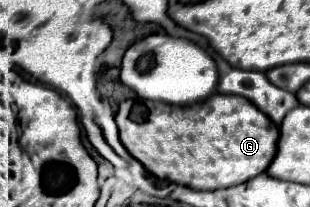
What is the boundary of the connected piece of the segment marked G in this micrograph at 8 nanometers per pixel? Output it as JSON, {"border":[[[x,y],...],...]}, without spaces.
{"border":[[[214,93],[212,99],[196,103],[192,107],[172,107],[168,103],[126,99],[120,103],[116,123],[120,129],[122,145],[152,175],[156,175],[158,179],[166,179],[202,191],[238,185],[244,183],[246,179],[252,179],[254,175],[264,173],[276,155],[276,141],[280,135],[278,127],[262,111],[258,111],[254,103],[248,103],[248,99],[238,95],[220,95],[220,93]]]}

